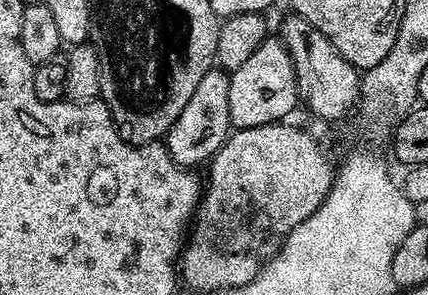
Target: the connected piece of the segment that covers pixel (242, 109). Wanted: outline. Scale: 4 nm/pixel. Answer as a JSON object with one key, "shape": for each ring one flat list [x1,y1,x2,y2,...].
{"shape":[[267,37,266,41,248,56,248,61,240,64,230,74,228,88,228,116,234,130,272,126,281,123,299,105,296,72,292,68,290,53,277,37]]}

